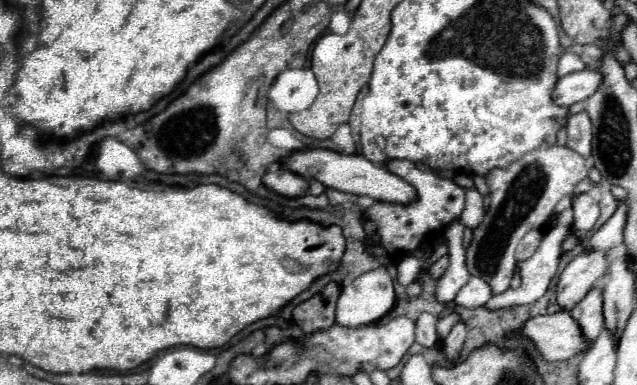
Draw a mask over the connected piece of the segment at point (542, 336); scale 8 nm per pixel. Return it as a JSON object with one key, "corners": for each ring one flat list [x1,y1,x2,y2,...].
{"corners":[[570,312,536,316,526,322,522,332,536,344,542,358,548,362,576,358,588,352,588,348,592,346,592,342,584,338]]}

